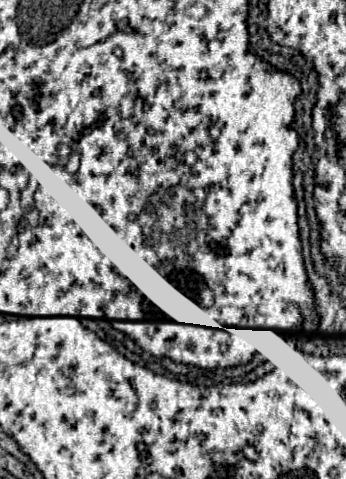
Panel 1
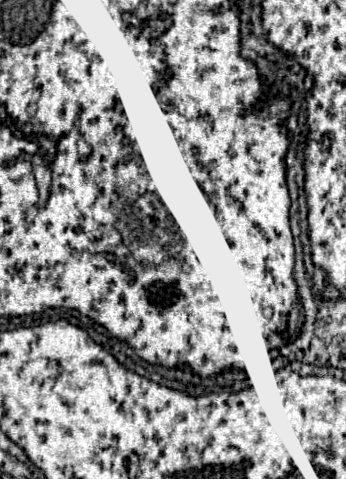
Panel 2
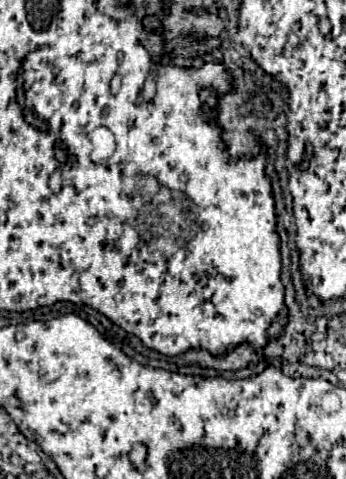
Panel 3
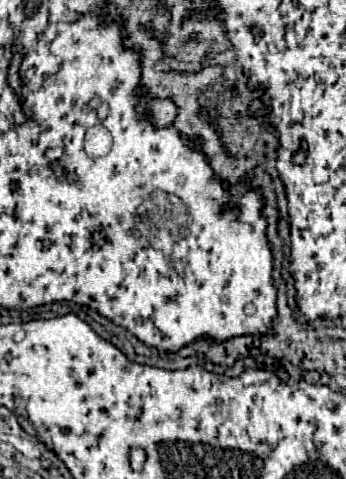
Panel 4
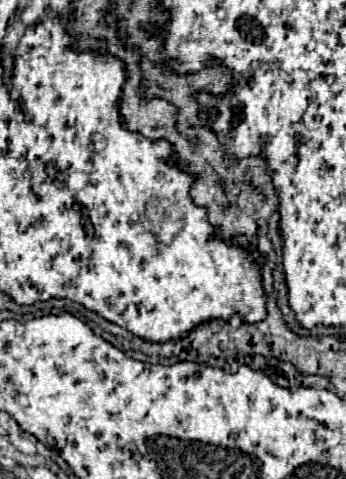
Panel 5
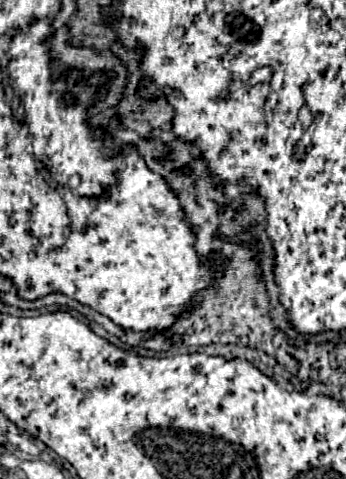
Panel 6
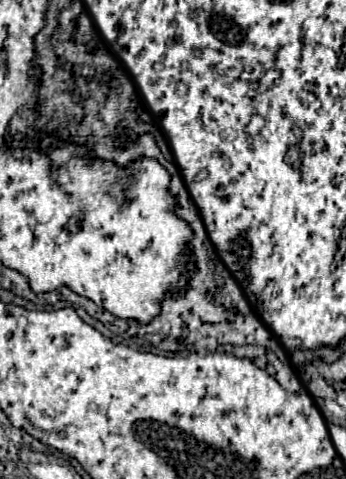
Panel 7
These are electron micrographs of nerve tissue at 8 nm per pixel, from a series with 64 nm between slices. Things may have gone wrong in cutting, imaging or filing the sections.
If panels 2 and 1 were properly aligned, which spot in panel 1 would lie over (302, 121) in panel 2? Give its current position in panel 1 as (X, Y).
(300, 126)

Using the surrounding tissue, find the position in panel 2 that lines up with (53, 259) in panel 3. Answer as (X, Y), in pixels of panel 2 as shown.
(41, 265)

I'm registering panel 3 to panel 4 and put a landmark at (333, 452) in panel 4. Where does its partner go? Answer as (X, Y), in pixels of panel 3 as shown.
(331, 450)

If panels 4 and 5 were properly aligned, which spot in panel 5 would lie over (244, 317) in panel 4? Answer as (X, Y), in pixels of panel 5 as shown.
(244, 317)

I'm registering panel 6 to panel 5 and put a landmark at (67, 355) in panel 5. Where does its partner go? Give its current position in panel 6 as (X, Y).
(68, 355)

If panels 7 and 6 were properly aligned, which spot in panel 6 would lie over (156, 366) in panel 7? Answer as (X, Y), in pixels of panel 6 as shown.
(151, 366)

